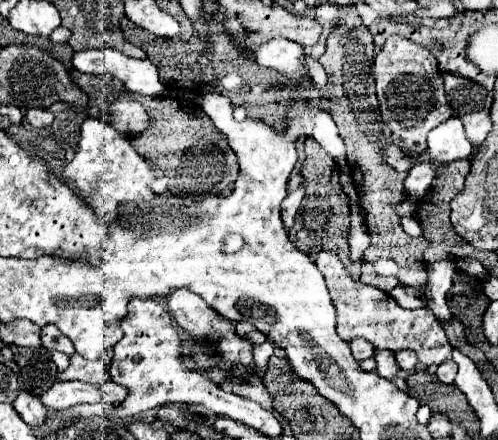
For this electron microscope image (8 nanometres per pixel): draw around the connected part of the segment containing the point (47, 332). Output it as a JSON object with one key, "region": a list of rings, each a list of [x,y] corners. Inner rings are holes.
{"region":[[[44,326],[42,328],[42,346],[48,350],[58,350],[68,356],[72,356],[76,350],[72,346],[72,340],[64,336],[56,326]]]}

